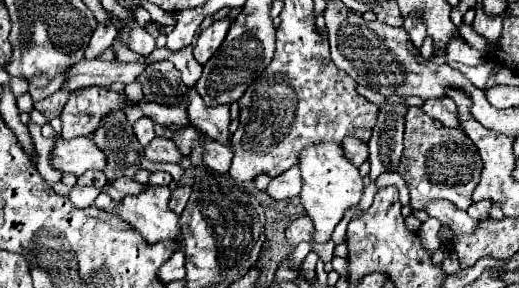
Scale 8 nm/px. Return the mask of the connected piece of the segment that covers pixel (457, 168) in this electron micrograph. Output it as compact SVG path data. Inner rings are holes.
M410 106L404 120L404 152L398 172L410 188L410 208L424 210L432 200L448 200L456 208L466 210L472 204L472 192L482 172L482 160L472 140L462 130L436 128L420 106Z

